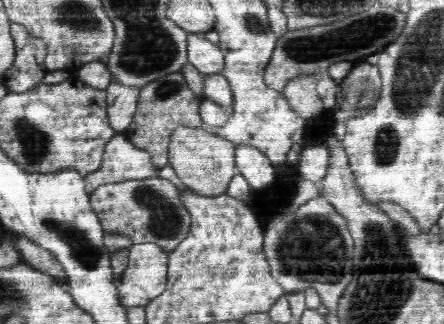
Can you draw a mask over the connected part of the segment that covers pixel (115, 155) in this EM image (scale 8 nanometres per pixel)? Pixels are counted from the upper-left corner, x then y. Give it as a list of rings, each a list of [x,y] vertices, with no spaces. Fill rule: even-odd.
[[[117,133],[107,143],[103,166],[84,178],[85,190],[91,194],[109,183],[158,178],[158,171],[158,167],[153,167],[149,153],[134,147],[124,133]]]

